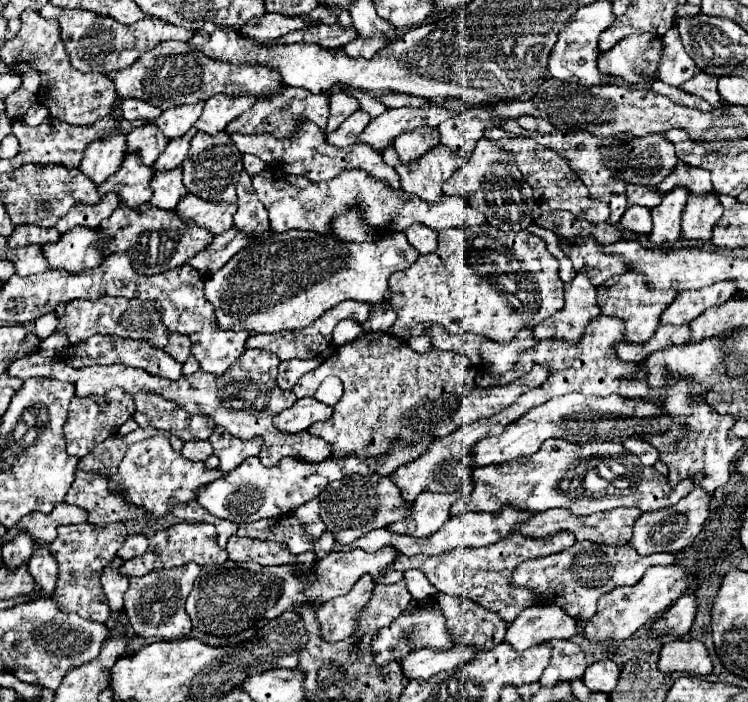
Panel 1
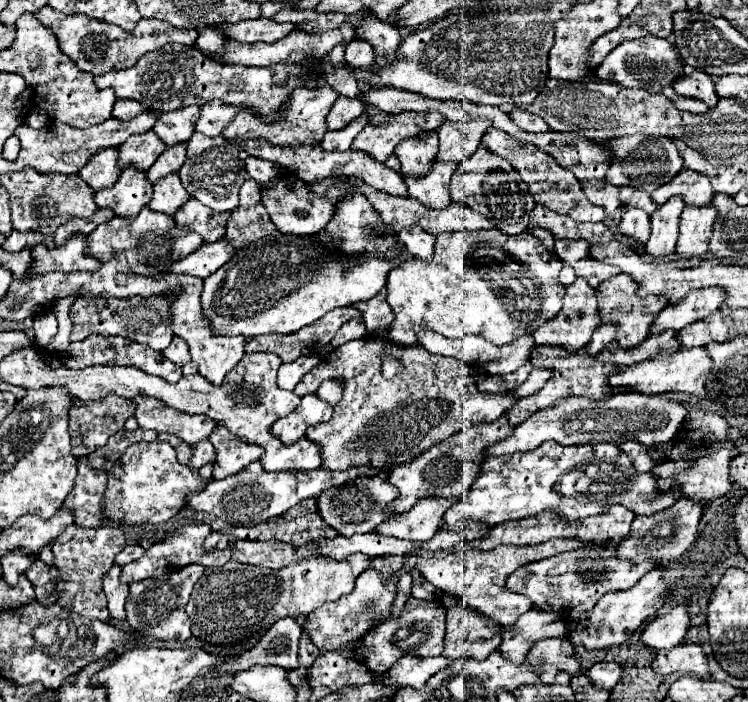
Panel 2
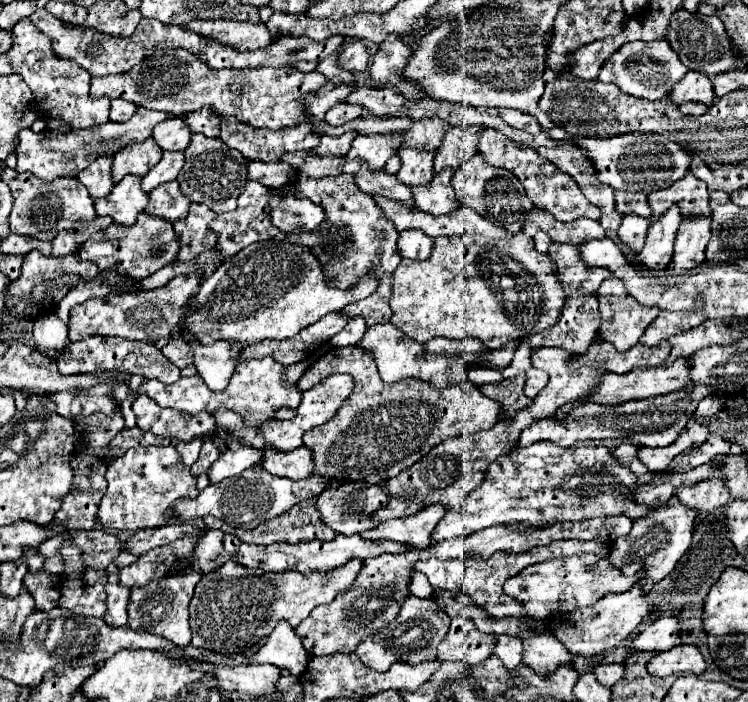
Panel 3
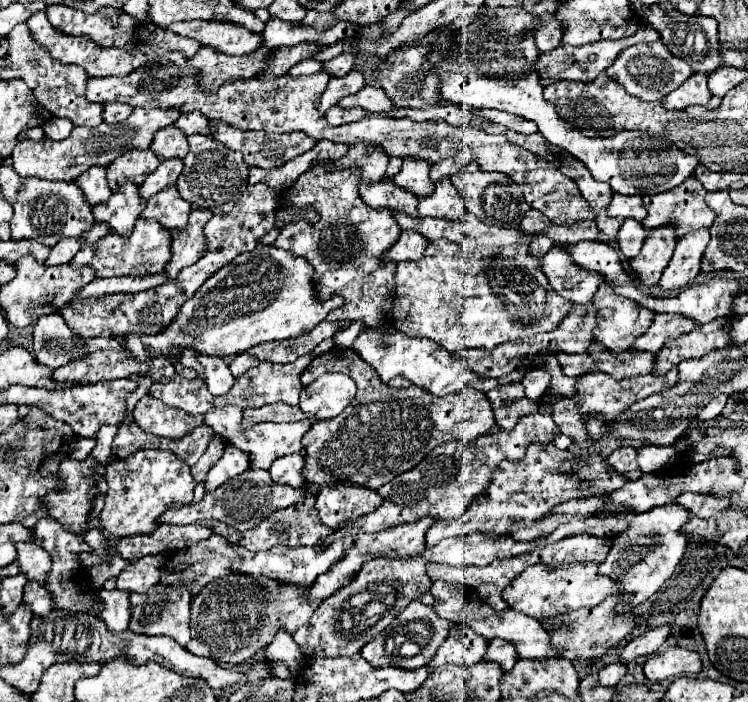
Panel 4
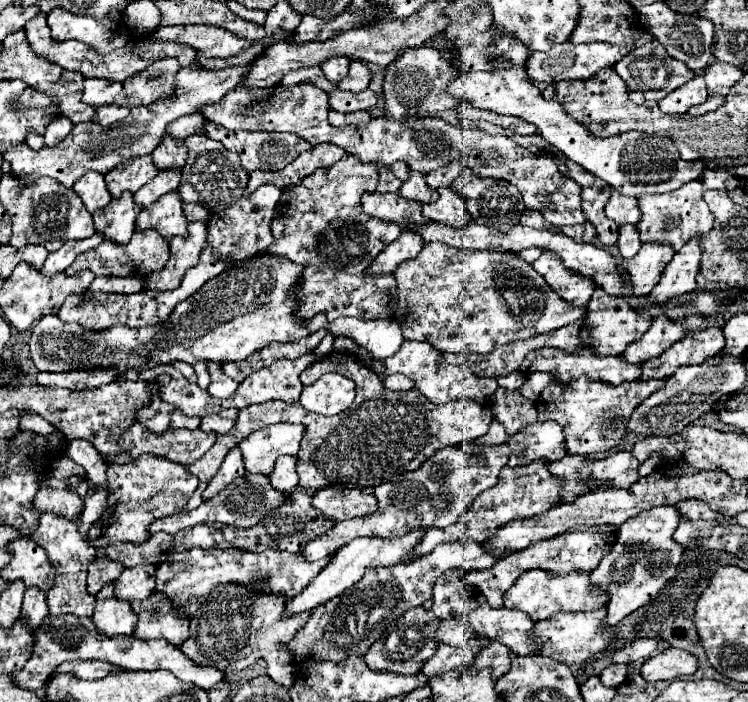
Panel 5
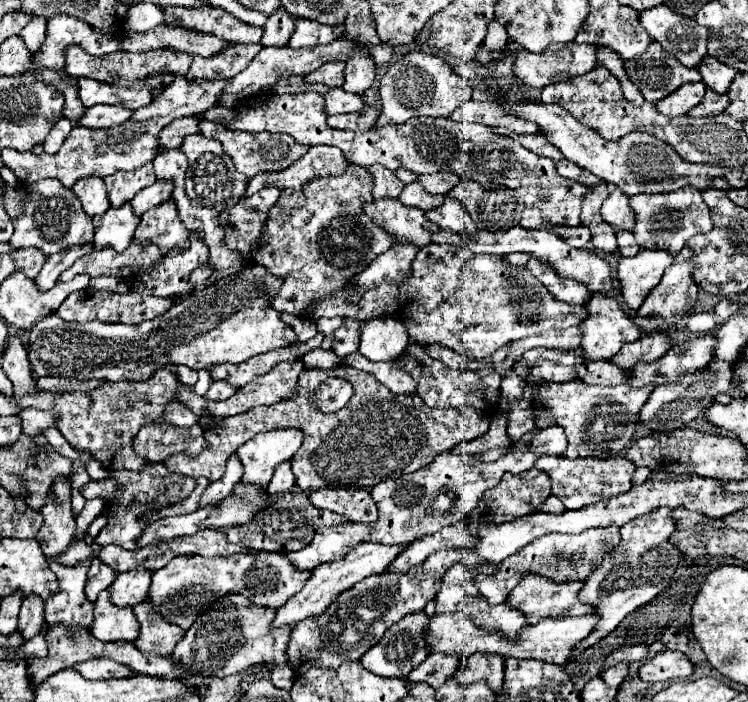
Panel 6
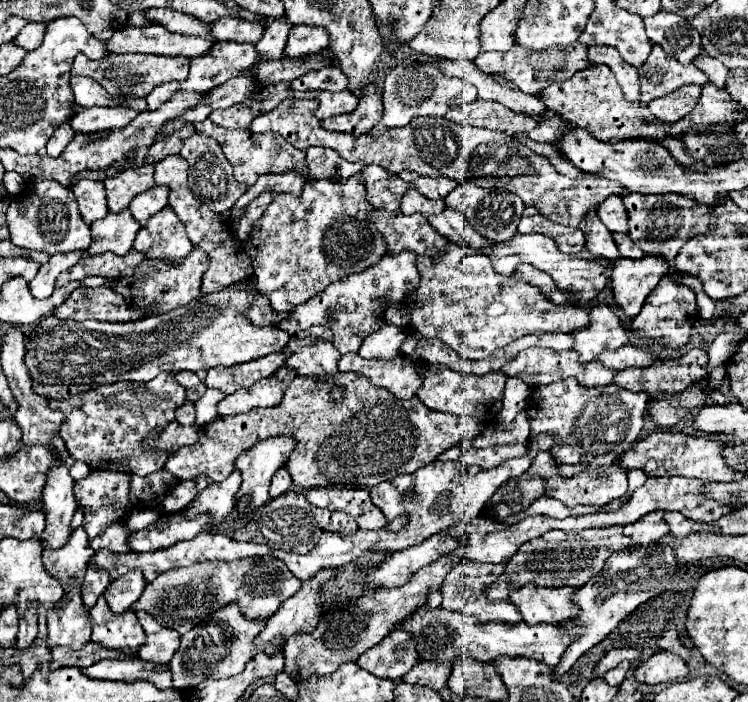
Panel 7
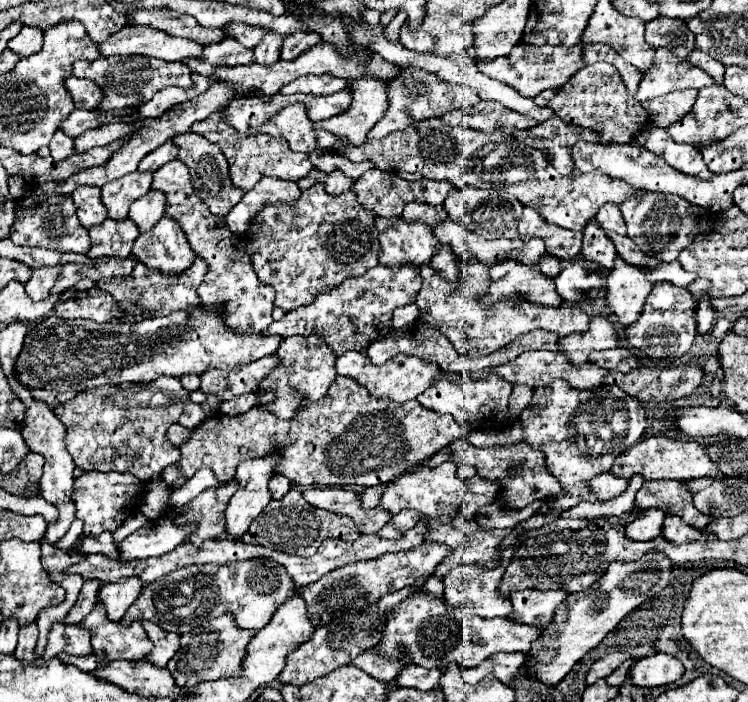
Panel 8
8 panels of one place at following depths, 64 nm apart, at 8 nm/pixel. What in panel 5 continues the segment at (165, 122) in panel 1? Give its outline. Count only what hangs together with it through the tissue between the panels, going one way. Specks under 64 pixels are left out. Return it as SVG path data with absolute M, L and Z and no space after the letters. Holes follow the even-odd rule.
M164 136L160 146L156 148L156 152L152 154L152 160L158 170L168 170L168 168L182 170L186 164L186 152L188 152L188 148L184 148L182 140L168 140Z

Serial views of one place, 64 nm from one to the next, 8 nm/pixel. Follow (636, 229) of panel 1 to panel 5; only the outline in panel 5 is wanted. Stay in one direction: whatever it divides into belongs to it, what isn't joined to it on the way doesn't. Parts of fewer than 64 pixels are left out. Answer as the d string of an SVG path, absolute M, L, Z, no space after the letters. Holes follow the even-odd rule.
M626 224L624 228L620 228L620 236L618 236L618 248L622 258L632 258L638 250L640 250L640 236L636 232L636 226Z

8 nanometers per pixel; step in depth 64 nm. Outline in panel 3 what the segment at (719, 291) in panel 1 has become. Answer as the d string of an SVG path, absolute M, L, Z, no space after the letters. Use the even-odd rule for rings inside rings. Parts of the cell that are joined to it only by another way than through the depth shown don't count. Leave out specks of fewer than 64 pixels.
M660 312L658 318L648 326L644 336L640 338L640 344L658 346L660 340L680 334L684 330L690 330L696 324L700 324L702 320L704 320L704 316L700 316L700 312Z

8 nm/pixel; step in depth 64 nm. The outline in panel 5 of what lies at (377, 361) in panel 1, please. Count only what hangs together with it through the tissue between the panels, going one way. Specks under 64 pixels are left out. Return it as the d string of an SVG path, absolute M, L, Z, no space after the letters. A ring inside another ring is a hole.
M332 352L326 358L310 364L300 376L302 386L314 384L314 380L328 372L338 372L354 380L356 398L350 404L348 412L340 412L338 416L320 416L304 410L300 404L286 402L248 406L240 410L232 432L218 434L214 446L194 464L188 464L186 470L198 480L210 482L216 476L226 454L244 438L270 424L290 422L302 424L306 428L296 460L300 488L320 490L324 486L350 486L364 490L396 478L396 474L418 470L440 448L466 444L484 436L492 422L490 408L486 404L474 404L474 400L460 400L456 404L438 406L428 402L428 398L416 388L408 392L392 392L384 388L382 380L370 368L358 364L356 356L348 356L344 352ZM534 372L534 374L526 376L526 380L520 388L520 394L522 394L524 398L528 398L528 400L534 402L534 400L540 396L542 388L544 388L550 380L552 380L552 378L548 378L548 376L542 374L542 372Z

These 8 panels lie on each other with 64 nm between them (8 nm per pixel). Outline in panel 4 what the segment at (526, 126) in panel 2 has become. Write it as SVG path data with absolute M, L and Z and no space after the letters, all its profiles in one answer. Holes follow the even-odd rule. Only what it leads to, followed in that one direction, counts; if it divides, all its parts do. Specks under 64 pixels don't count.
M496 112L496 124L502 124L508 130L514 130L520 134L534 134L538 130L532 122L518 118L518 116L512 116L512 114L506 114L506 112Z

